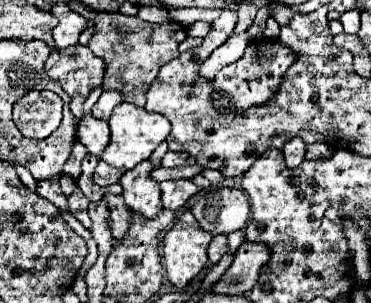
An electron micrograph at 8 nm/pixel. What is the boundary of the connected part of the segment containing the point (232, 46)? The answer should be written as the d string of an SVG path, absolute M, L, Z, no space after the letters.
M241 33L241 35L231 35L221 47L217 47L211 55L209 55L209 59L205 59L205 63L201 65L201 77L205 77L205 79L213 79L215 77L215 73L219 71L219 69L223 69L225 65L231 65L231 63L235 63L243 53L245 53L245 47L249 47L249 43L251 43L251 33Z

